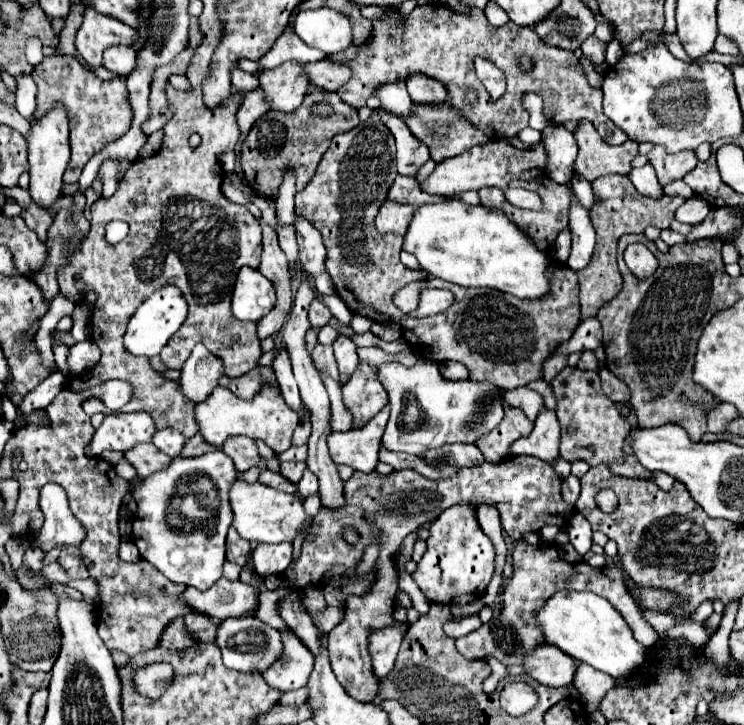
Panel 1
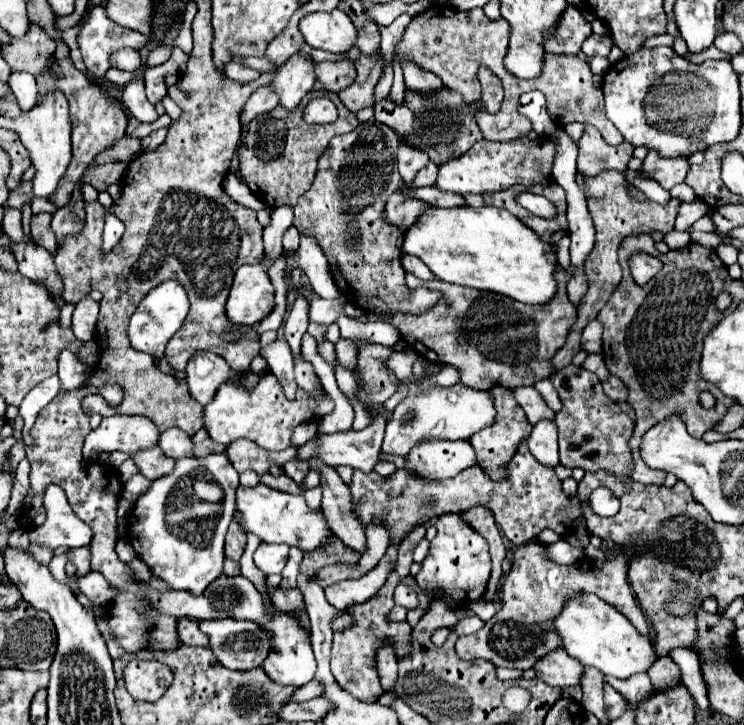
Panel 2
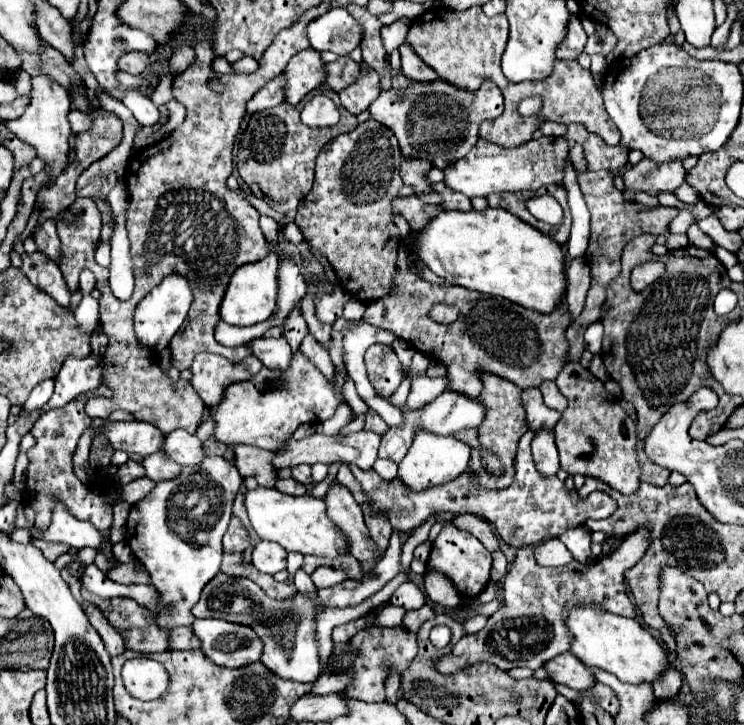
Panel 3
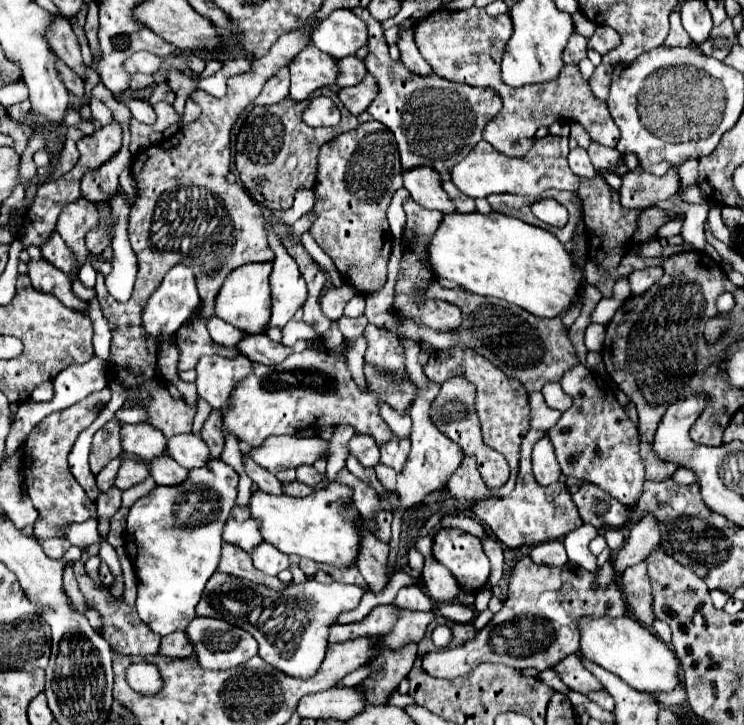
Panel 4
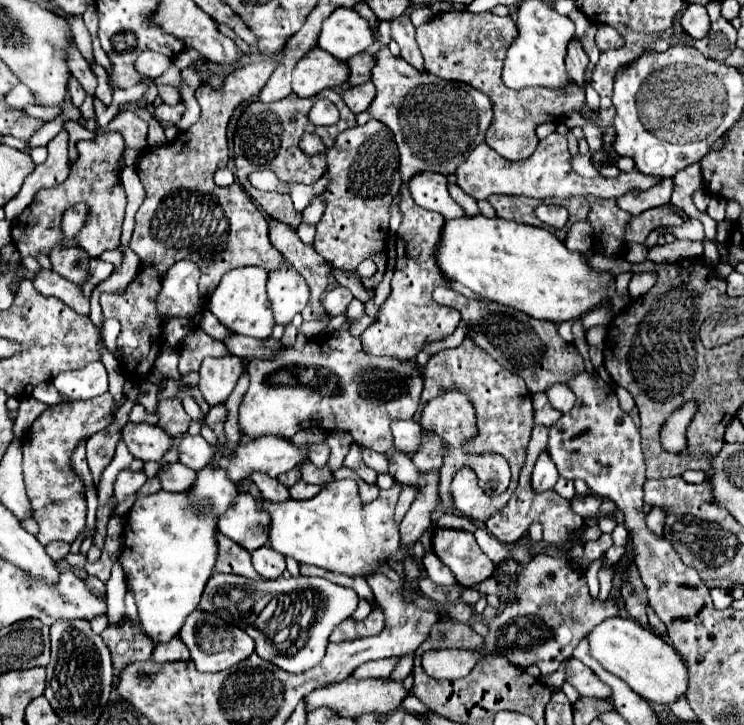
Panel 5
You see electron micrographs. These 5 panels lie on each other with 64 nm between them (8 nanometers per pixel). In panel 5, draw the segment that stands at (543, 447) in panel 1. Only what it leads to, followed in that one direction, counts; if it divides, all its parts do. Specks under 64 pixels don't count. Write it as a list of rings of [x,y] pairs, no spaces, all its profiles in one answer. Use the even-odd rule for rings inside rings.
[[[548,450],[540,452],[534,472],[532,472],[532,488],[536,492],[544,492],[554,488],[554,484],[558,482],[558,472],[556,472],[556,464],[552,464],[552,458],[548,456]]]

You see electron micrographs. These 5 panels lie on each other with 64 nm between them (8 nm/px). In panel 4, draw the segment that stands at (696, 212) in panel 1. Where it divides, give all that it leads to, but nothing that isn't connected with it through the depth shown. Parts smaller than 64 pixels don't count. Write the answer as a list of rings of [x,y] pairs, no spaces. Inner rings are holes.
[[[674,218],[672,222],[668,222],[668,224],[664,224],[662,228],[658,228],[656,238],[668,238],[668,236],[676,236],[676,234],[680,234],[682,224],[684,224],[684,218]]]

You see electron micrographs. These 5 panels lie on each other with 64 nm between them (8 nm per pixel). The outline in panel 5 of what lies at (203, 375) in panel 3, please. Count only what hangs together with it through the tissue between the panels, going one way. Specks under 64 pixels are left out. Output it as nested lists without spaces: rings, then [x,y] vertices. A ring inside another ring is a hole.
[[[222,356],[222,358],[204,358],[200,366],[198,390],[210,406],[226,402],[232,394],[238,378],[242,376],[246,362],[238,356]]]

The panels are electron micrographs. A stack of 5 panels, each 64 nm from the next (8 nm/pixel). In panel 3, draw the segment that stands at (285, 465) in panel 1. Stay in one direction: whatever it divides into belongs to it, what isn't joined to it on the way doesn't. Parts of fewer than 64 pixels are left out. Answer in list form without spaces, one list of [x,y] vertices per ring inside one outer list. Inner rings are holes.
[[[300,464],[300,466],[292,466],[290,468],[292,478],[304,486],[310,486],[310,466],[308,464]]]

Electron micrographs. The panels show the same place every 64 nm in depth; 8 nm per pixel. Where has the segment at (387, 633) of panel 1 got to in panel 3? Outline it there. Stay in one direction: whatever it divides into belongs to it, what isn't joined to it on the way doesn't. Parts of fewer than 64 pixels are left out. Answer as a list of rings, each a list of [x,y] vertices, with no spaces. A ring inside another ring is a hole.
[[[392,670],[388,675],[388,684],[386,684],[386,696],[388,696],[388,702],[396,704],[398,702],[397,692],[400,688],[400,676],[396,671]]]

